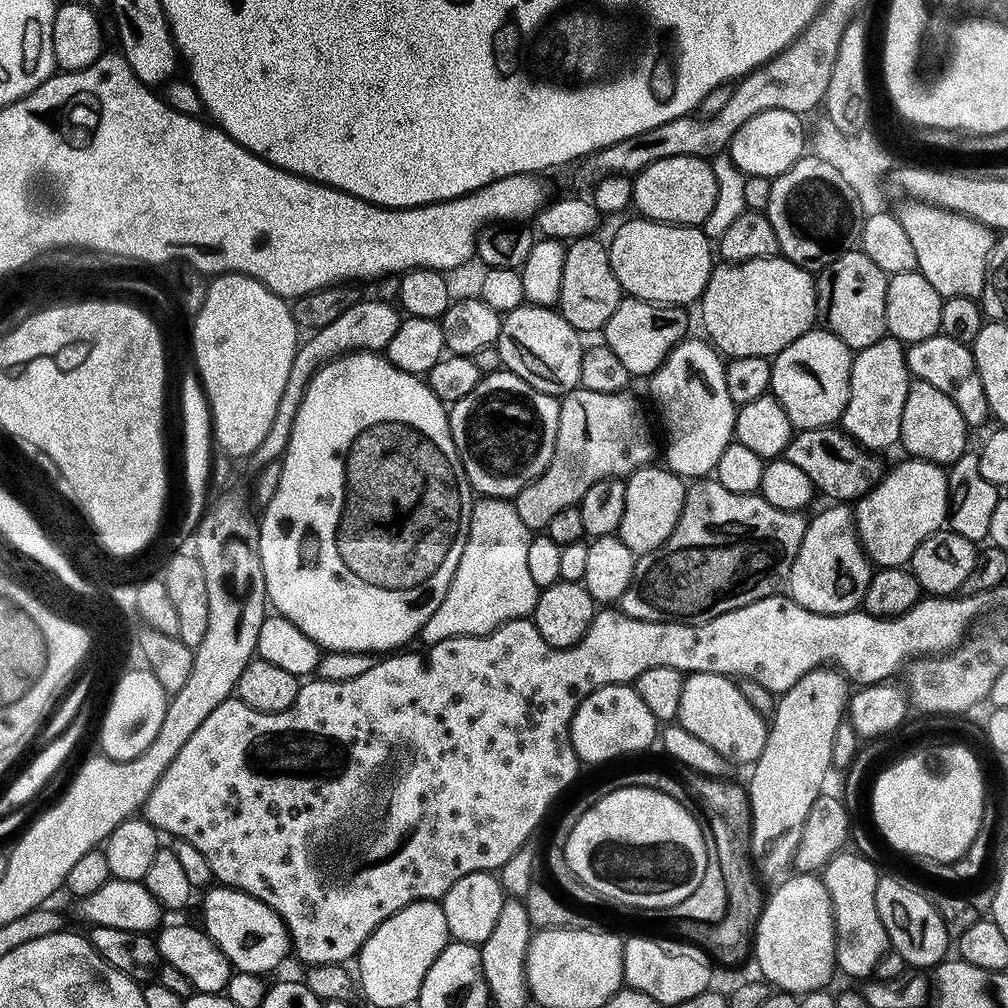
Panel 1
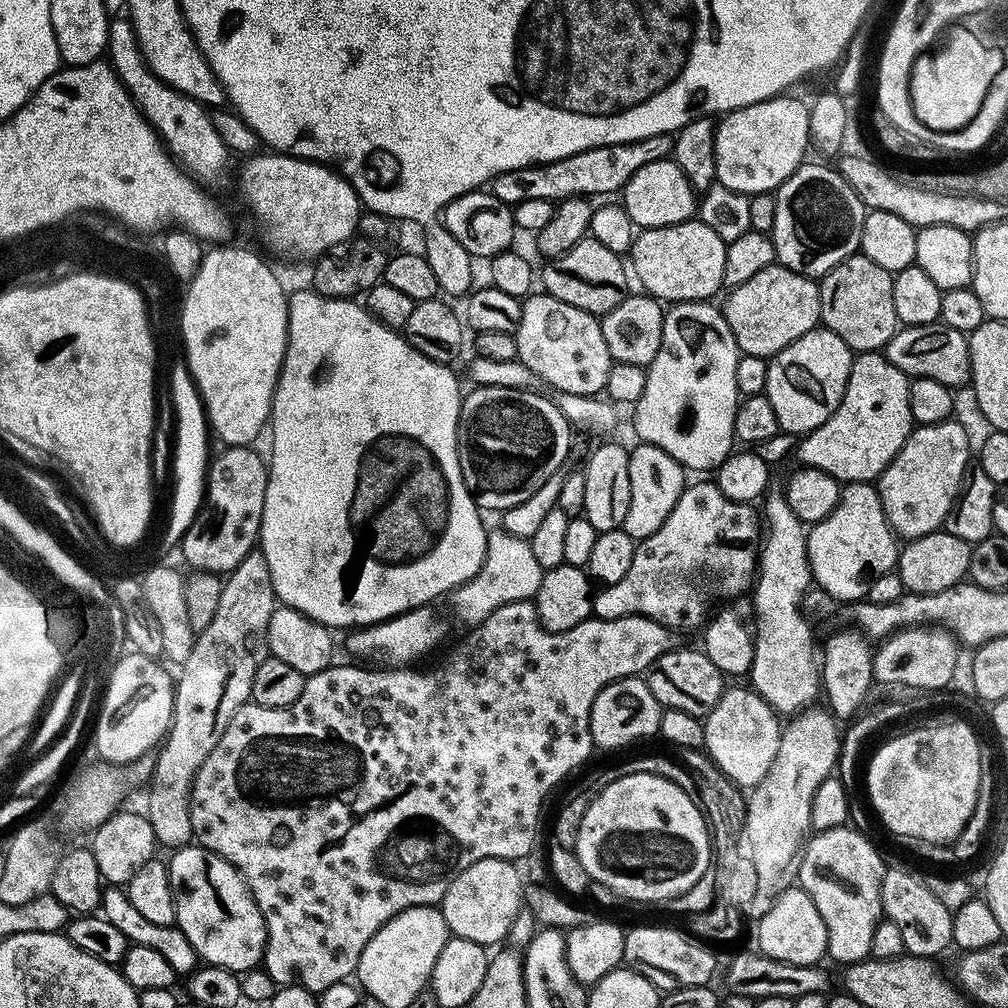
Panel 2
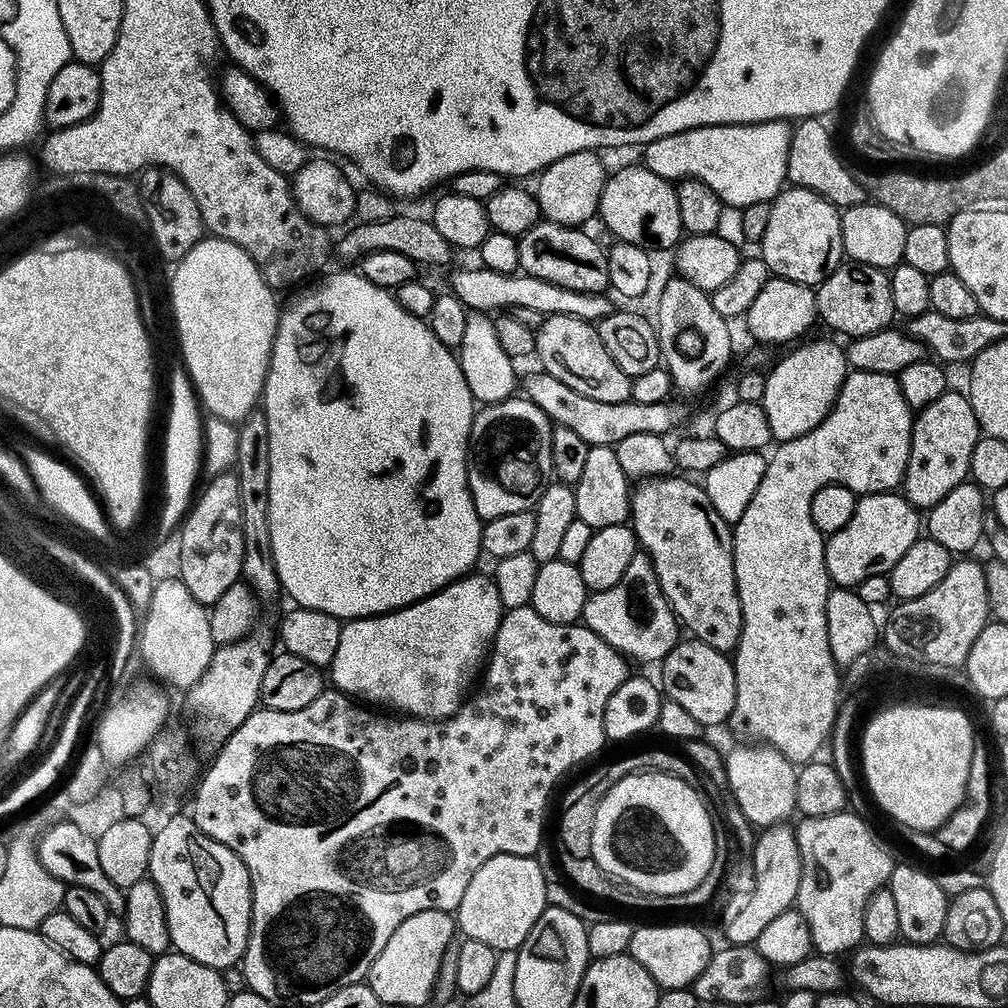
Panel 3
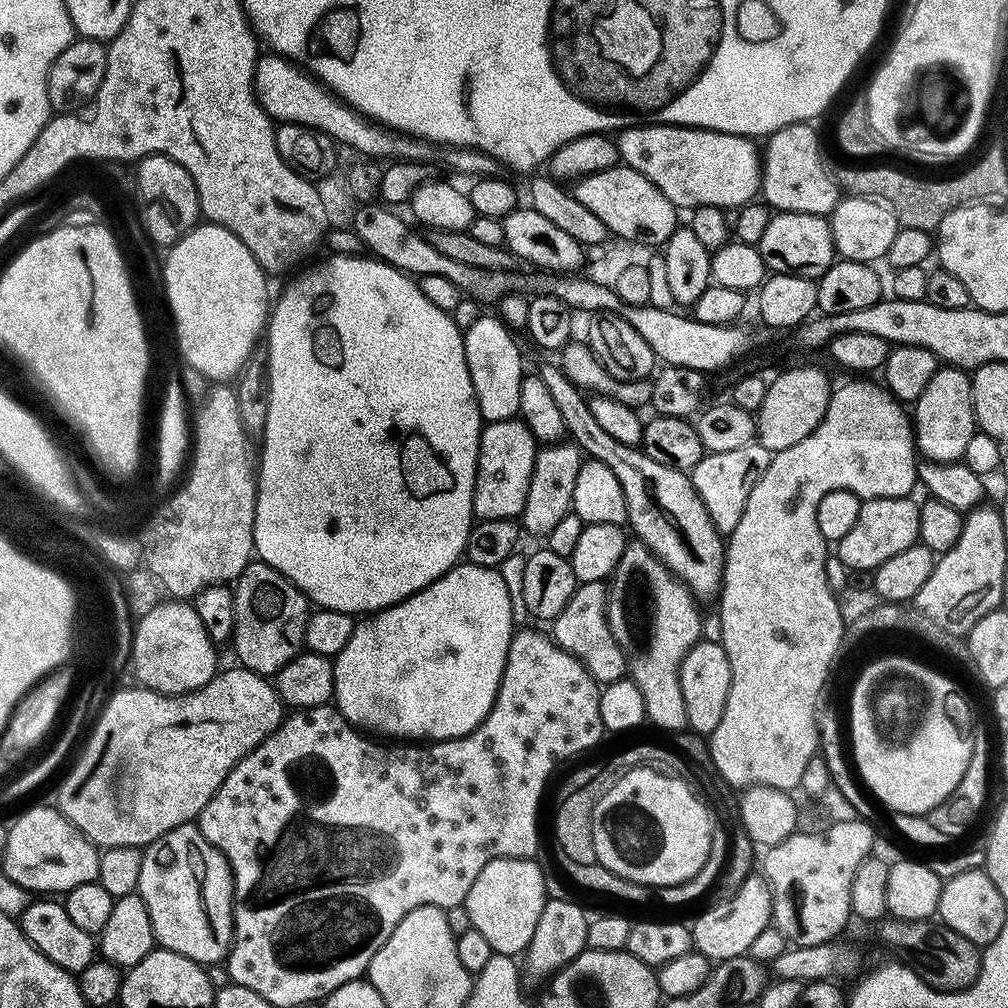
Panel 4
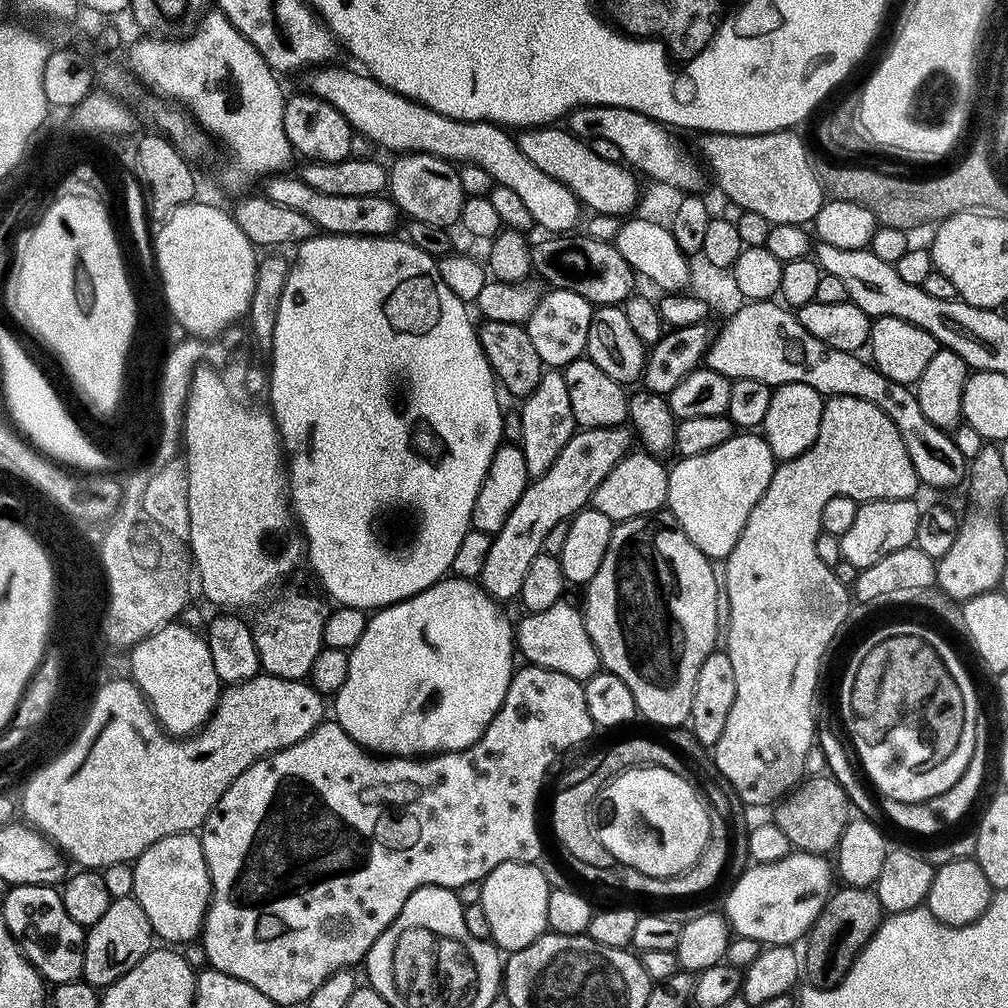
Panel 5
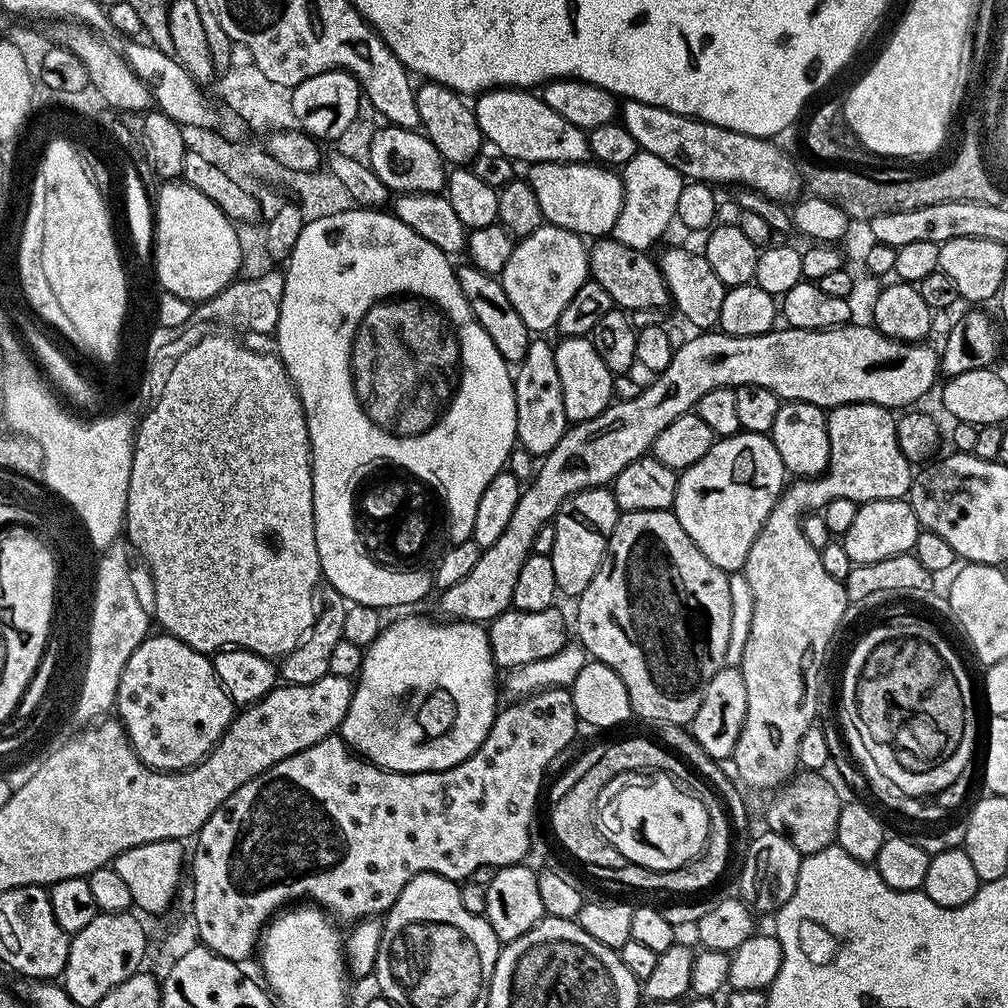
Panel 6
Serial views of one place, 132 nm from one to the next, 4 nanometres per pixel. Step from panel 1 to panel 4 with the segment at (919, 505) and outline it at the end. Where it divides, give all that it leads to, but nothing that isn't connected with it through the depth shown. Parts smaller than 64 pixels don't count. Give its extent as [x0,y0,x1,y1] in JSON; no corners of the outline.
[914,366,976,464]

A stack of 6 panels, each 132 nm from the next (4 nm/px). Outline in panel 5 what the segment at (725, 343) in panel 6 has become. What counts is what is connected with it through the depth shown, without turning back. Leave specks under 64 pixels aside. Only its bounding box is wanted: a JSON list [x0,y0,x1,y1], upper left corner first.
[478,426,633,602]

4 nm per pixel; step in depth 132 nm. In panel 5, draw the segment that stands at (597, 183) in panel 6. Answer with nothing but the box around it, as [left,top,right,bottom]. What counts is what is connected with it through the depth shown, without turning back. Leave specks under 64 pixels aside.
[304,66,582,234]

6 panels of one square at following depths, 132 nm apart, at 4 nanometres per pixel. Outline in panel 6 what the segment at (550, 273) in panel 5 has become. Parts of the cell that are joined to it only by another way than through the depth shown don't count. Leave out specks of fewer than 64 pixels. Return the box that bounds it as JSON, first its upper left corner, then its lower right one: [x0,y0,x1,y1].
[588,238,670,314]

